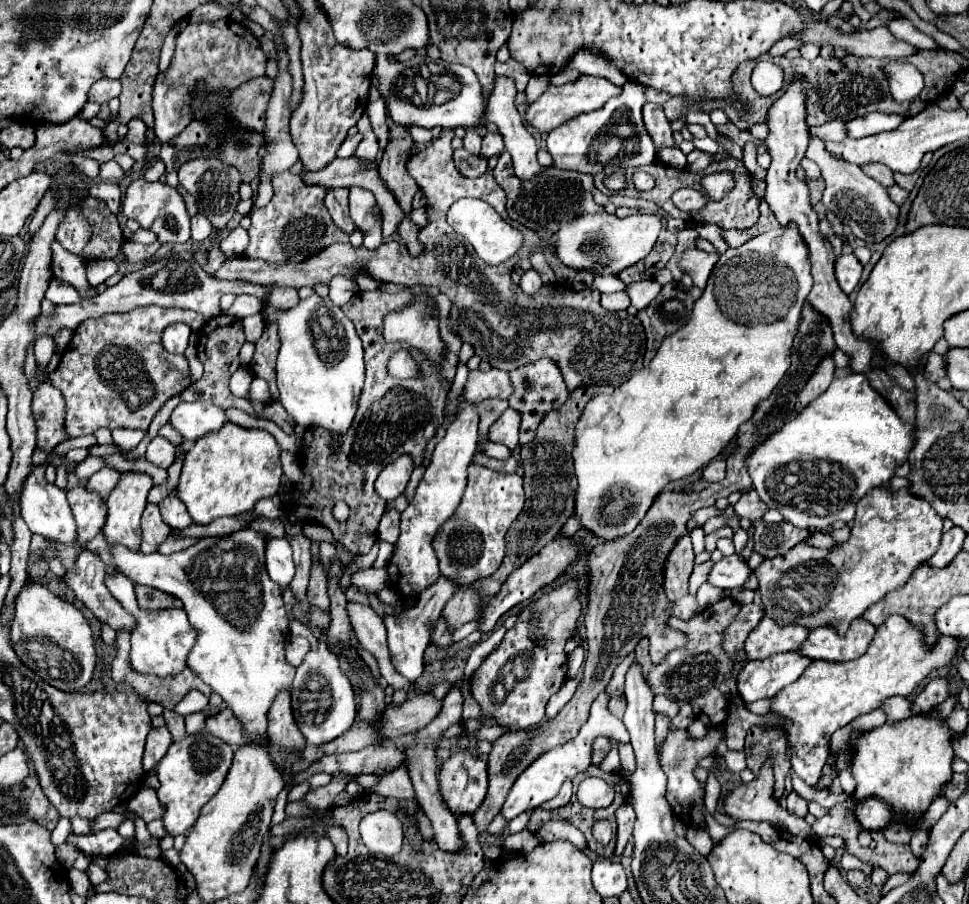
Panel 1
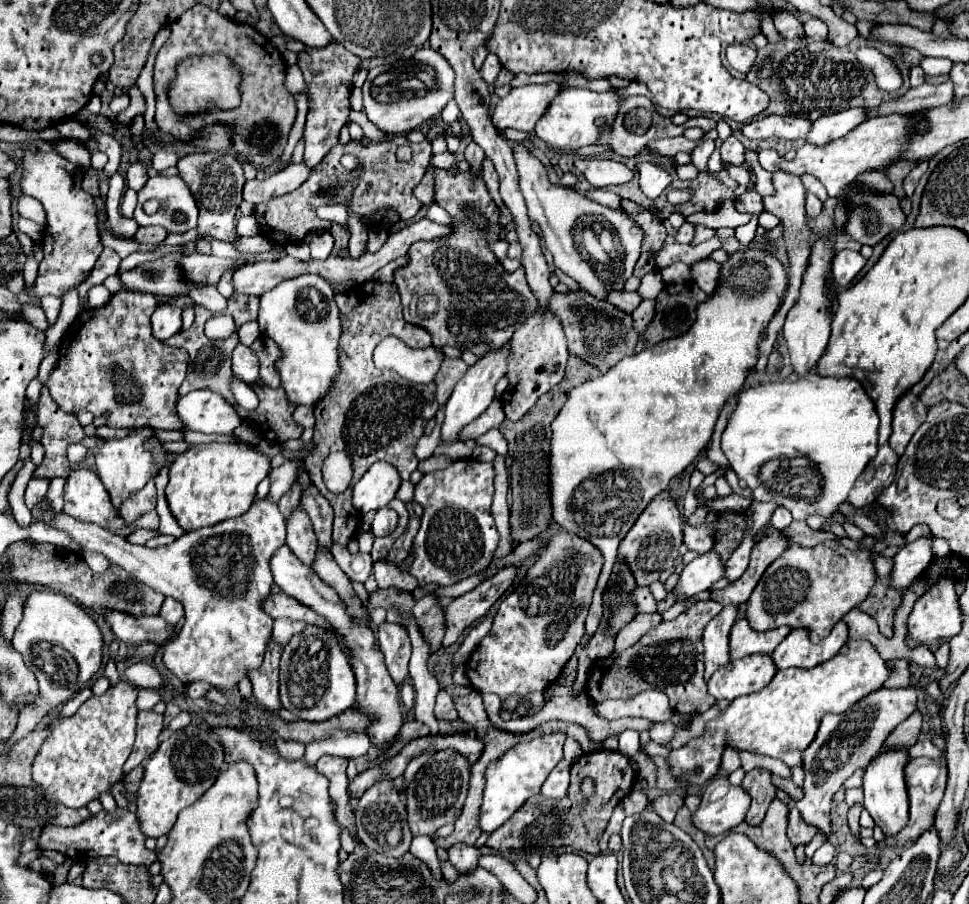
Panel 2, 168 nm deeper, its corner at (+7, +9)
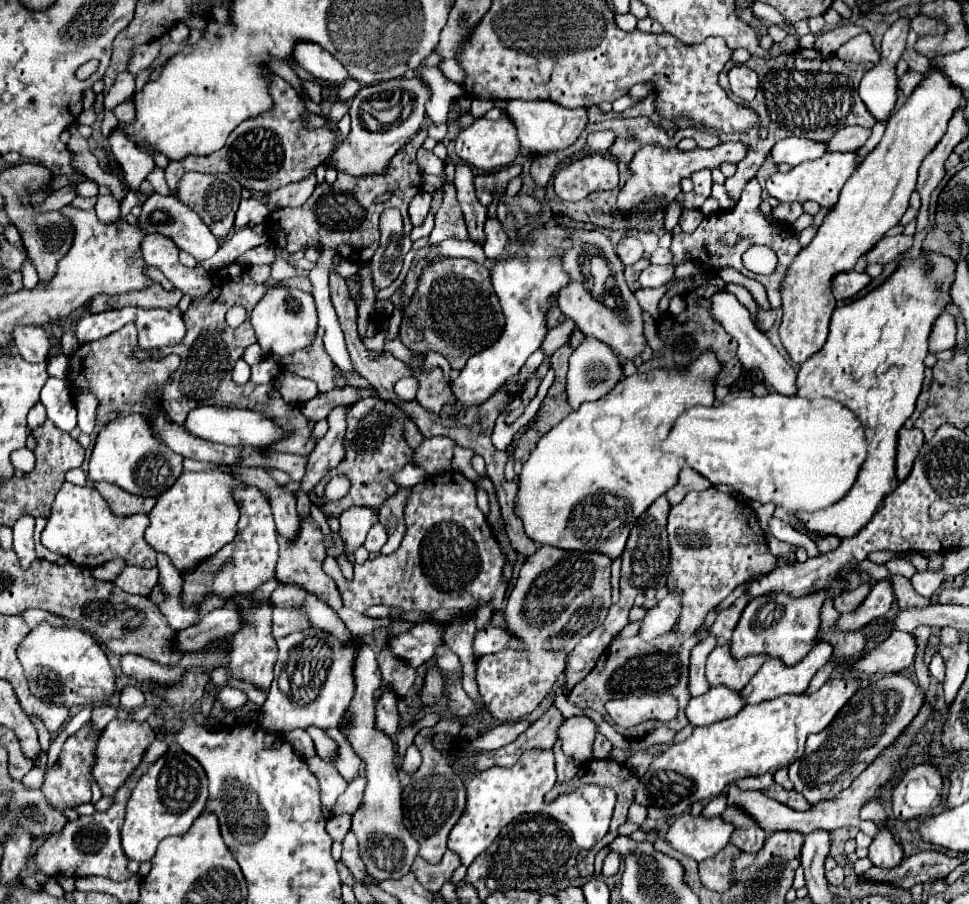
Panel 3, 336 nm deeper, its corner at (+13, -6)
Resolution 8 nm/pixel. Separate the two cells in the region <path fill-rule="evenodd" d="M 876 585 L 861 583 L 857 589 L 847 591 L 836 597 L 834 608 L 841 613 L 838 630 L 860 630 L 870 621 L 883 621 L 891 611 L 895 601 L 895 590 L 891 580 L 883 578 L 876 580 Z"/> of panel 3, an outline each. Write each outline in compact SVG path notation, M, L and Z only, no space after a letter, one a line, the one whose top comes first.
M883 578L876 582L856 611L841 614L836 624L838 630L860 630L870 621L885 619L885 615L891 611L893 601L896 599L895 590L889 579Z
M871 582L861 583L857 589L847 591L836 597L834 600L834 608L841 614L851 613L859 608L863 600L867 598L867 594L871 591Z

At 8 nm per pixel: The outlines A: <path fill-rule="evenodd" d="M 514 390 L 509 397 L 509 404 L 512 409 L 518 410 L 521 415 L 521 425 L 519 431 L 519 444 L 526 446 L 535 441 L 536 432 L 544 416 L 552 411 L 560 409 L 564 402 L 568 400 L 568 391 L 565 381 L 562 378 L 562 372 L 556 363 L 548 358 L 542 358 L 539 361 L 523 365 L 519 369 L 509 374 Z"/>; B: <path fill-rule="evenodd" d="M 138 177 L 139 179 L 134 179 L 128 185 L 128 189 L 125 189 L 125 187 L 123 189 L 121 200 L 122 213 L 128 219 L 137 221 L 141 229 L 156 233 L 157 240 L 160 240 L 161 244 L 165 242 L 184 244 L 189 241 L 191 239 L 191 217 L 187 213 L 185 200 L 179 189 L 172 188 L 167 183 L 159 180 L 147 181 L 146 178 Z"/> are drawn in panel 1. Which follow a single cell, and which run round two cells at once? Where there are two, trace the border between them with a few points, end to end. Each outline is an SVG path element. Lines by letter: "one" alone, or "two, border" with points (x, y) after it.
A: one
B: one

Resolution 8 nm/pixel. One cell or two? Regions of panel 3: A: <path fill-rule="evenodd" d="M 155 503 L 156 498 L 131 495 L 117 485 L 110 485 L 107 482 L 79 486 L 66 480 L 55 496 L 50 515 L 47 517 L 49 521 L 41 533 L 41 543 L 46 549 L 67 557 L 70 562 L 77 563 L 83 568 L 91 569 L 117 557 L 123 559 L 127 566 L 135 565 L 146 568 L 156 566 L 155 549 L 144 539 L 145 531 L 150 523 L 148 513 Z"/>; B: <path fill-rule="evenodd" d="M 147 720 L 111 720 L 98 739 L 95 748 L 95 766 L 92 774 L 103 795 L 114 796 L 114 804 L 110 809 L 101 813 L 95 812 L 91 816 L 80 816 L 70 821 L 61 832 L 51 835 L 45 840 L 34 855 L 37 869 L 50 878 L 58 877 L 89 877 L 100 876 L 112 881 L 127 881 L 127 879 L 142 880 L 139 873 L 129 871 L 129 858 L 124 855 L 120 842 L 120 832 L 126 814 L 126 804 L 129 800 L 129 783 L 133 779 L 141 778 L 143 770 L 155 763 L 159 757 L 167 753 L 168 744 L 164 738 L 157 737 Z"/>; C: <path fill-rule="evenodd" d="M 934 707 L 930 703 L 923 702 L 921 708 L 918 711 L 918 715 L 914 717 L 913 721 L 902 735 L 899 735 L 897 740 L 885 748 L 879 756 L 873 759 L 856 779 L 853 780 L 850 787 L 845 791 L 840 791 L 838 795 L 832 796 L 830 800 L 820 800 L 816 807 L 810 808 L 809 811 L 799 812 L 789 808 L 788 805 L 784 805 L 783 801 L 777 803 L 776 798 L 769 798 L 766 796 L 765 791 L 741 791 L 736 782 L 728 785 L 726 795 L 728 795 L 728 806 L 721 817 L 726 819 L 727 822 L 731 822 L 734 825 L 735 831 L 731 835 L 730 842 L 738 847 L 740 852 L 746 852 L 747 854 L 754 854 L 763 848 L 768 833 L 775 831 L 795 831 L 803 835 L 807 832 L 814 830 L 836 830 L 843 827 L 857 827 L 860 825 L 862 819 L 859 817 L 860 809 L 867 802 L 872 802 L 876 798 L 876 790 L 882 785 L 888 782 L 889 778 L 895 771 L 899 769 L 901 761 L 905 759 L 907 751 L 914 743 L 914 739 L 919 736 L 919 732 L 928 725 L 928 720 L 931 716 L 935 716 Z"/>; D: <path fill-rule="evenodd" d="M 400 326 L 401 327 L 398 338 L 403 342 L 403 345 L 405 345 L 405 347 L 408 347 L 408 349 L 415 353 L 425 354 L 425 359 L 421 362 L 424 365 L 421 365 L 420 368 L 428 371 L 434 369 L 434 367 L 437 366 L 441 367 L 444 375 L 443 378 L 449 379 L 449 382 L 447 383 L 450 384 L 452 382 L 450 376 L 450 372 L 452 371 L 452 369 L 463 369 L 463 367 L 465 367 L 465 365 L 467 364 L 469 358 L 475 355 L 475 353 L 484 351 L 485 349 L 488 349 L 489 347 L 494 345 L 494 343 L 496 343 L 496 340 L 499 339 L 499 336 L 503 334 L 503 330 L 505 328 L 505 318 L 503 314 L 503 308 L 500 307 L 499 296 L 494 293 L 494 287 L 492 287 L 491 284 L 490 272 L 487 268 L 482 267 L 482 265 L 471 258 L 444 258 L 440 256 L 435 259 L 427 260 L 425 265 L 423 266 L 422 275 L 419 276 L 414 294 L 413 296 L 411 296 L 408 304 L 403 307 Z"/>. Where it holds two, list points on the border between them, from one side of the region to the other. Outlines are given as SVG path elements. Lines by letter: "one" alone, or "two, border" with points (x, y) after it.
A: two, border (93, 485), (110, 510), (117, 516), (126, 516), (139, 512), (147, 515)
B: two, border (156, 736), (144, 751), (141, 762), (114, 792), (114, 795)
C: two, border (728, 806), (737, 805), (745, 810), (767, 833)
D: two, border (425, 354), (434, 350), (453, 368)

